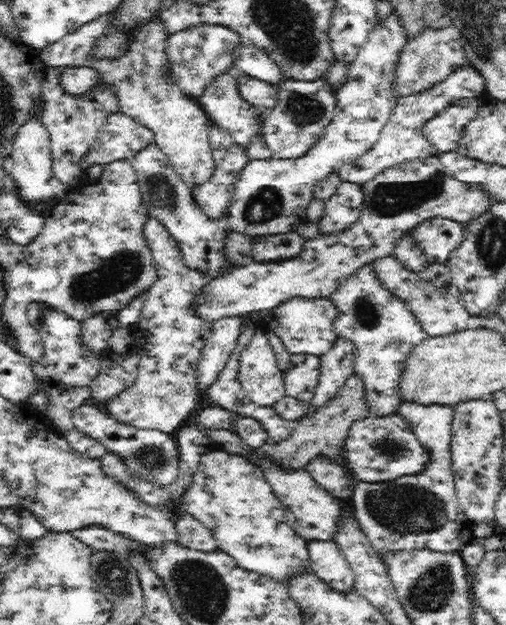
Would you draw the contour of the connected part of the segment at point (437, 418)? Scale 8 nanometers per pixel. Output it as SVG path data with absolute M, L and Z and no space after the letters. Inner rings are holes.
M402 402L397 415L430 451L432 462L422 473L403 476L396 481L378 484L360 481L349 499L360 526L378 551L426 546L432 550L460 551L466 544L470 544L473 538L472 522L460 504L455 471L452 470L453 407Z

